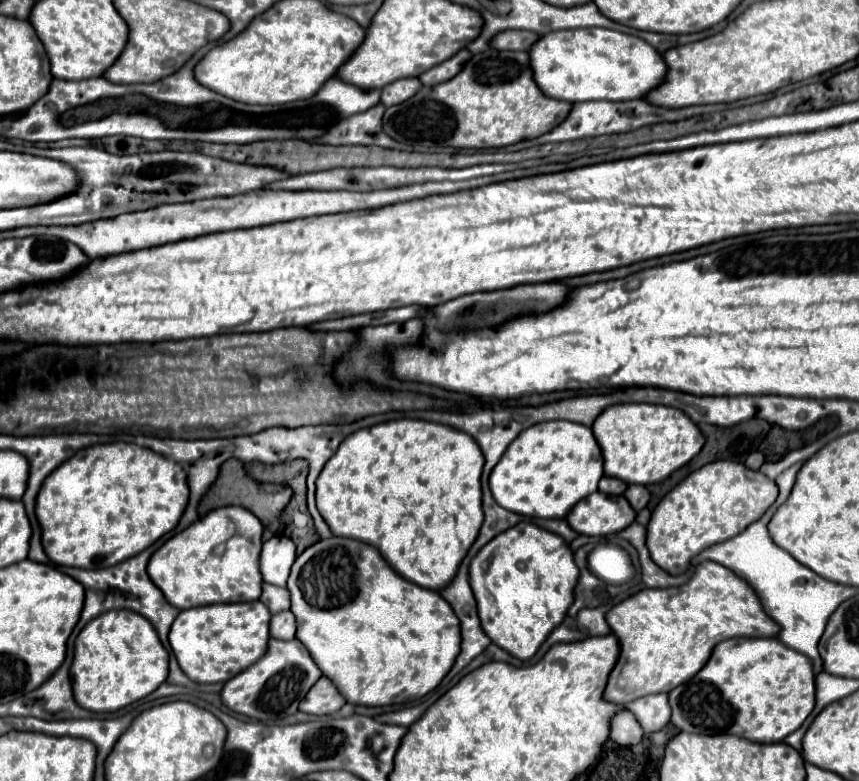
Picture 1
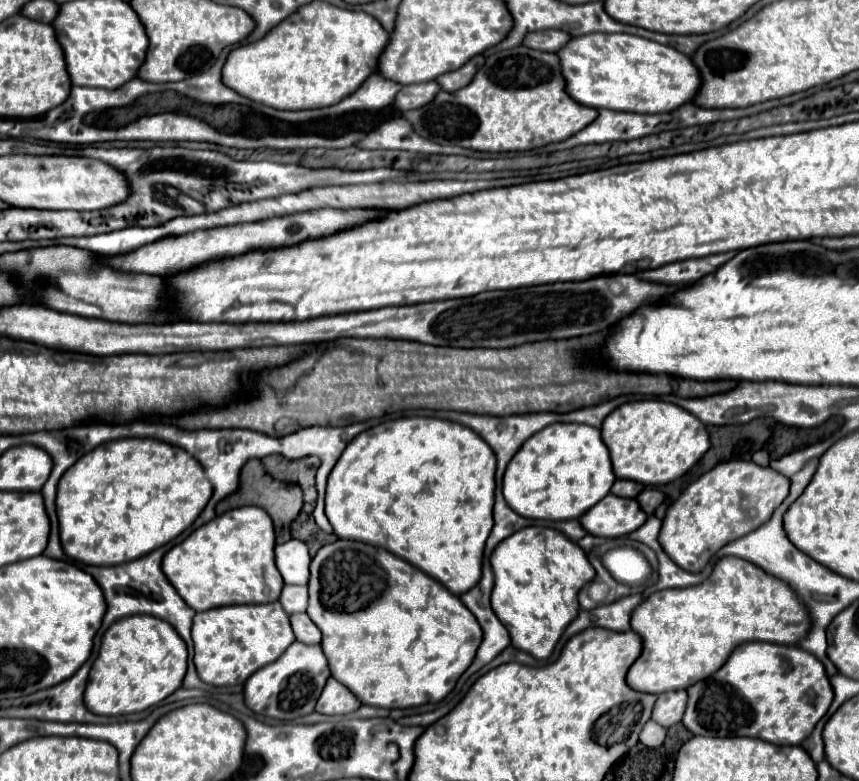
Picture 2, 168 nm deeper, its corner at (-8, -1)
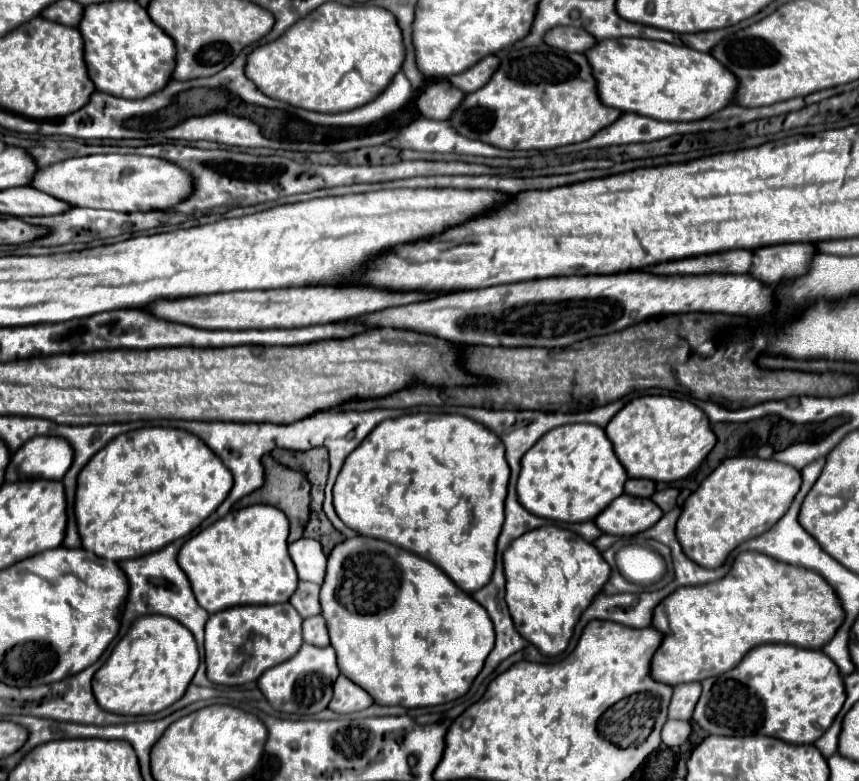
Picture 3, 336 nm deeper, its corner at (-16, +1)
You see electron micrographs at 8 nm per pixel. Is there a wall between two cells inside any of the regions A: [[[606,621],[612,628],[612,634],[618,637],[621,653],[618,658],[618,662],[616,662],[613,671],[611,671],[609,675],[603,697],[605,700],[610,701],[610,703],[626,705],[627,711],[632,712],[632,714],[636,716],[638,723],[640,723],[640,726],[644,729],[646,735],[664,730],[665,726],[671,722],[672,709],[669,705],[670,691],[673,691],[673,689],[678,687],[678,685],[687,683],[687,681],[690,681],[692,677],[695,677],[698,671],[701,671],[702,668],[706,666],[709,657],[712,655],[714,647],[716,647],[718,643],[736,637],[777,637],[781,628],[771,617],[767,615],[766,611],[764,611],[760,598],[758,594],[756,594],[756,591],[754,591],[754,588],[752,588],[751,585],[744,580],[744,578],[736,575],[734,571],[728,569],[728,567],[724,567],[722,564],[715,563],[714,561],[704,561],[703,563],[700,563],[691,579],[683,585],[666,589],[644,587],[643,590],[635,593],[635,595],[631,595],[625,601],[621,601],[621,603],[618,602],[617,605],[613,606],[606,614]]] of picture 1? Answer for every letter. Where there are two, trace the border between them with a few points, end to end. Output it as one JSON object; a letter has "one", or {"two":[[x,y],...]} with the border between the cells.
{"A":{"two":[[668,694],[666,692],[645,694],[625,704]]}}

